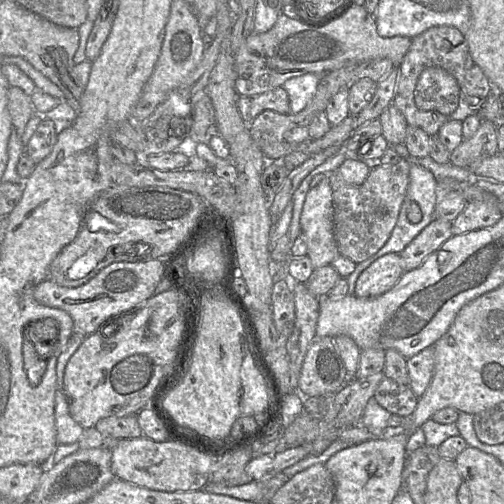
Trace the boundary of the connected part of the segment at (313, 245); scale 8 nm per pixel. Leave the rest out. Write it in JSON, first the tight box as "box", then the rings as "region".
{"box":[300,178,340,269],"region":[[[328,178],[308,191],[300,224],[314,269],[331,265],[340,253],[333,232],[332,189]]]}

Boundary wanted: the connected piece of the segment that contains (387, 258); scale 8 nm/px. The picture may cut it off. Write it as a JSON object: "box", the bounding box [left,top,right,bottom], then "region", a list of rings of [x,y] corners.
{"box":[354,253,405,298],"region":[[[388,253],[367,267],[358,277],[354,294],[360,298],[374,298],[389,291],[405,273],[401,256]]]}

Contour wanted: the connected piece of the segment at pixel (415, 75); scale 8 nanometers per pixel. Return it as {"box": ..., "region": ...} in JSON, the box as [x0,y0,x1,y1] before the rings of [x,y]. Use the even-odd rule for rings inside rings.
{"box":[393,26,496,136],"region":[[[435,26],[412,39],[411,46],[400,63],[399,79],[393,104],[404,115],[409,126],[421,128],[429,136],[438,134],[440,128],[452,120],[464,121],[468,116],[479,114],[488,96],[496,91],[474,62],[465,35],[452,26]]]}

